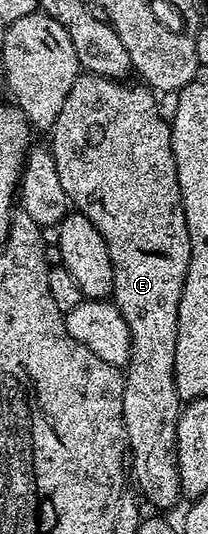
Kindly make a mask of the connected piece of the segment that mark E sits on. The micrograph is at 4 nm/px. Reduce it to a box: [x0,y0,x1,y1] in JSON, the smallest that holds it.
[49,74,190,513]

